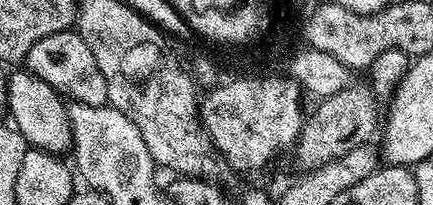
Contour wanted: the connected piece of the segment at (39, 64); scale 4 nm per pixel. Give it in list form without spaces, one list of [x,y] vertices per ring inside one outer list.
[[[78,30],[49,33],[49,37],[41,37],[41,41],[29,49],[25,67],[68,100],[98,107],[108,106],[105,77],[101,77],[101,69],[97,69],[97,61],[93,53],[89,53],[89,45],[85,45]]]

